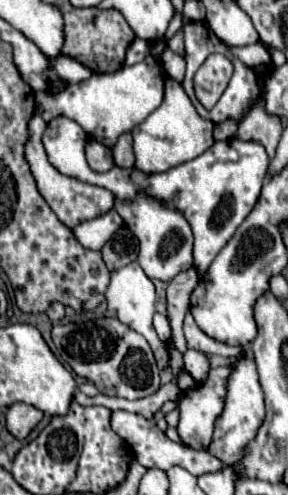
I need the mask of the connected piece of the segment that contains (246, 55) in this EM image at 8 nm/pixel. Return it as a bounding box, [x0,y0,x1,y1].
[230,42,272,68]

